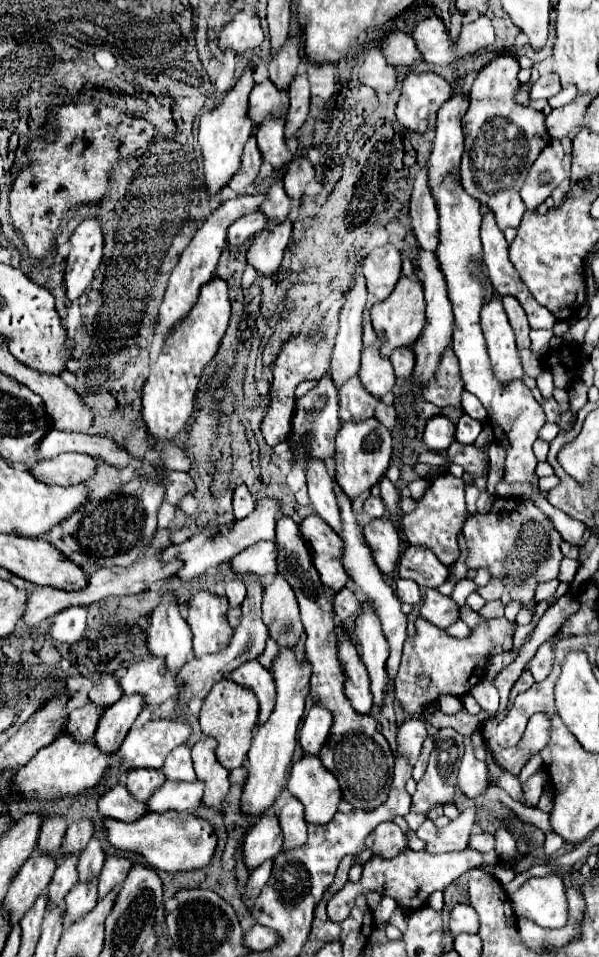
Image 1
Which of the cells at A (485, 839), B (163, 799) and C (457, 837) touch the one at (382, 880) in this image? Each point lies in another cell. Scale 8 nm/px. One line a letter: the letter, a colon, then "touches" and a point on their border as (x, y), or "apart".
A: touches (480, 851)
B: apart
C: touches (445, 851)

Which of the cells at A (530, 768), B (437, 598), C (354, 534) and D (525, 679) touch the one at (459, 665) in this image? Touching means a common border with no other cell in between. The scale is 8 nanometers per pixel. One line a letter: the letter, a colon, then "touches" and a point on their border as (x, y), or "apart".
A: apart
B: touches (432, 623)
C: touches (401, 657)
D: apart

